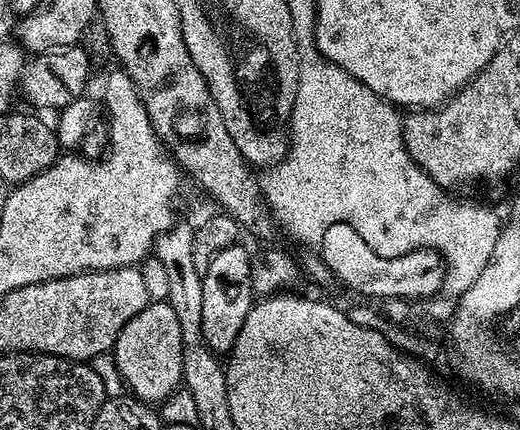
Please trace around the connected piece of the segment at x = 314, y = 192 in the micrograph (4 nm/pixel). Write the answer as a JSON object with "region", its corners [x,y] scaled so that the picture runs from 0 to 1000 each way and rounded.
{"region":[[[598,119],[592,133],[588,126],[587,140],[575,153],[569,235],[556,284],[552,356],[542,374],[508,391],[496,405],[498,444],[506,451],[513,484],[521,488],[523,507],[542,530],[546,523],[583,570],[612,574],[621,563],[625,537],[633,537],[633,528],[640,528],[640,519],[663,519],[671,528],[679,528],[679,537],[687,537],[687,547],[694,547],[694,556],[702,556],[702,565],[710,565],[710,574],[717,574],[717,584],[725,584],[725,593],[735,598],[769,598],[781,588],[838,579],[860,605],[860,616],[856,614],[856,672],[862,672],[871,686],[885,686],[898,670],[908,667],[925,630],[933,628],[933,616],[940,607],[948,574],[956,567],[963,530],[963,505],[960,509],[948,488],[935,486],[929,477],[881,477],[879,470],[865,467],[860,460],[865,456],[846,440],[840,423],[825,416],[825,407],[817,398],[810,398],[810,388],[802,388],[802,379],[787,360],[787,351],[779,342],[779,323],[775,321],[777,274],[771,270],[771,263],[767,272],[767,263],[769,256],[762,247],[738,235],[729,219],[717,214],[706,198],[696,198],[685,179],[671,174],[671,165],[663,165],[656,153],[642,151],[637,142],[615,133],[612,121]]]}

